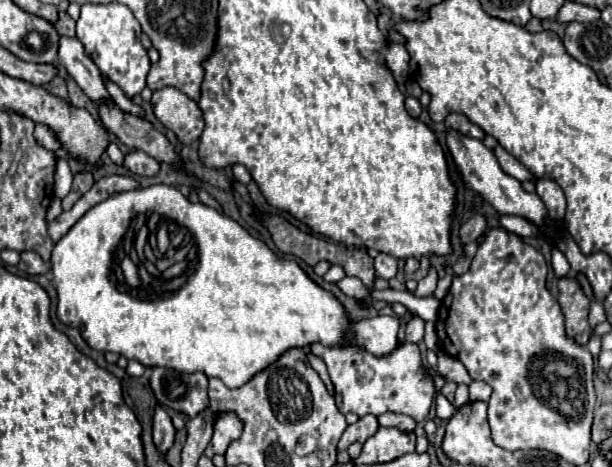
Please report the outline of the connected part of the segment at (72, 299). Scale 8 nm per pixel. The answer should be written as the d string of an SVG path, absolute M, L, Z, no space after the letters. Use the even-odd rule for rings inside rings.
M166 184L116 192L92 206L68 234L56 242L50 262L58 292L56 314L64 324L80 330L90 348L116 352L144 366L166 366L186 374L200 370L208 378L220 378L228 388L246 384L256 372L264 370L292 346L302 348L312 342L326 346L346 344L344 334L348 330L356 334L352 344L374 356L384 356L398 346L396 334L401 322L398 316L350 322L340 302L314 284L293 259L276 256L238 222L202 202L190 202L178 188ZM148 246L172 264L166 272L160 272L160 276L144 272L140 286L130 286L122 274L122 264L126 258L144 264Z

